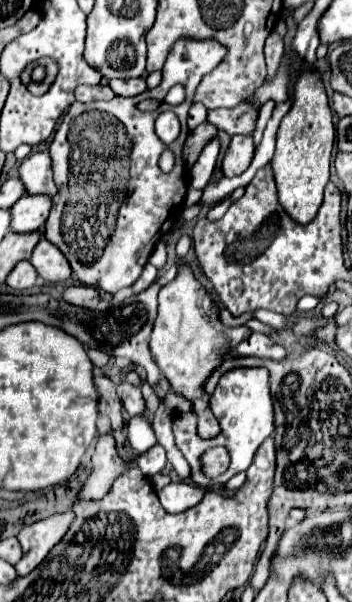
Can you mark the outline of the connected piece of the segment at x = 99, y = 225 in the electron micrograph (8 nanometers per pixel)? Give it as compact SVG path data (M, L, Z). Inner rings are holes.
M178 41L162 69L164 79L160 87L144 91L136 97L114 97L112 101L92 103L76 101L70 105L48 149L58 193L52 199L52 211L44 225L44 235L64 253L80 283L102 289L110 295L132 287L148 263L158 239L168 235L180 219L184 209L182 203L188 191L188 179L182 165L182 143L188 135L188 109L200 79L212 71L222 57L224 47L216 41ZM174 85L182 85L186 89L184 103L176 107L162 103L160 109L152 113L144 113L136 107L142 99L164 99ZM98 111L112 117L126 129L126 133L118 137L114 133L106 133L116 129L116 123L100 125ZM162 111L174 111L182 125L180 135L170 145L162 143L158 135L152 133L154 121ZM166 149L170 149L176 157L170 173L164 173L158 167L158 159Z

